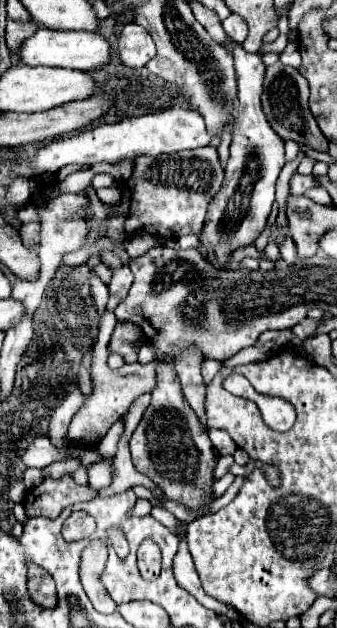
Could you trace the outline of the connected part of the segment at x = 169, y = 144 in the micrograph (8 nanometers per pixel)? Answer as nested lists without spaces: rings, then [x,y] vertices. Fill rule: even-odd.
[[[168,108],[160,112],[150,112],[144,116],[132,116],[122,118],[112,124],[98,124],[96,128],[74,132],[64,138],[56,138],[42,148],[28,160],[30,168],[34,172],[34,178],[40,178],[46,172],[56,172],[62,166],[68,164],[80,164],[80,166],[94,166],[98,162],[110,162],[118,164],[122,160],[132,160],[142,154],[146,156],[158,156],[158,154],[172,154],[188,148],[200,148],[212,144],[212,138],[206,132],[204,120],[194,110],[184,108]]]

